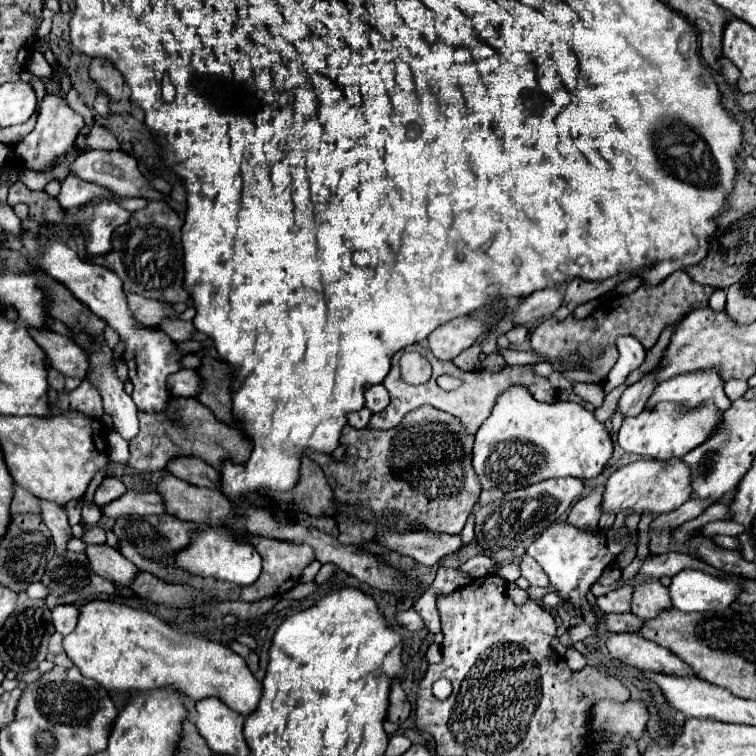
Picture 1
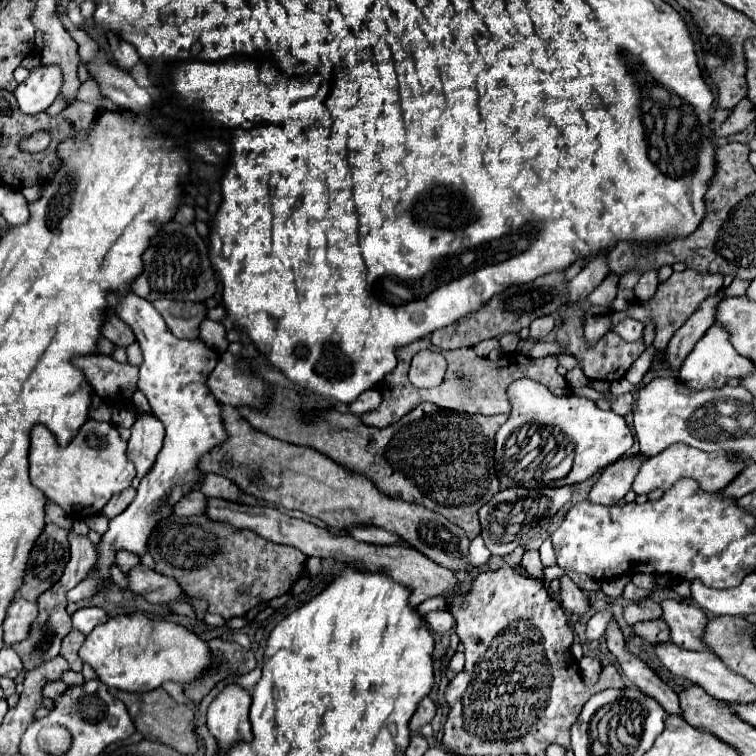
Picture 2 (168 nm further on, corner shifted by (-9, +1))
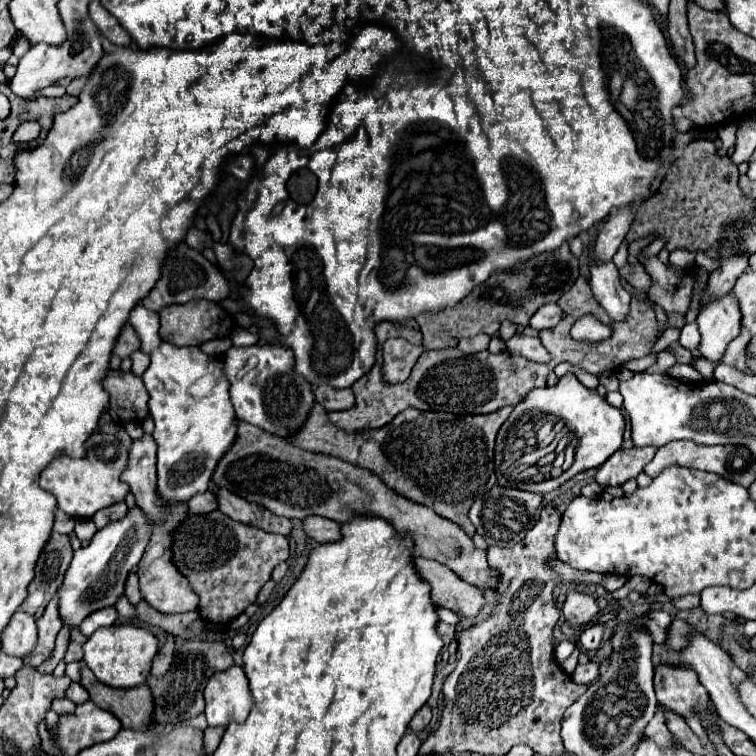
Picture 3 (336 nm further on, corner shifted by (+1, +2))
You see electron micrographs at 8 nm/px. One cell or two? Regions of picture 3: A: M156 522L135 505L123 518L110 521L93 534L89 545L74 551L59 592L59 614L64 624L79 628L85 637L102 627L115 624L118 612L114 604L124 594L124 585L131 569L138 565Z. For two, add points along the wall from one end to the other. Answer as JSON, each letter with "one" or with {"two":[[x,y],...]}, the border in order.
{"A":{"two":[[113,606],[105,606],[91,612],[78,627]]}}

